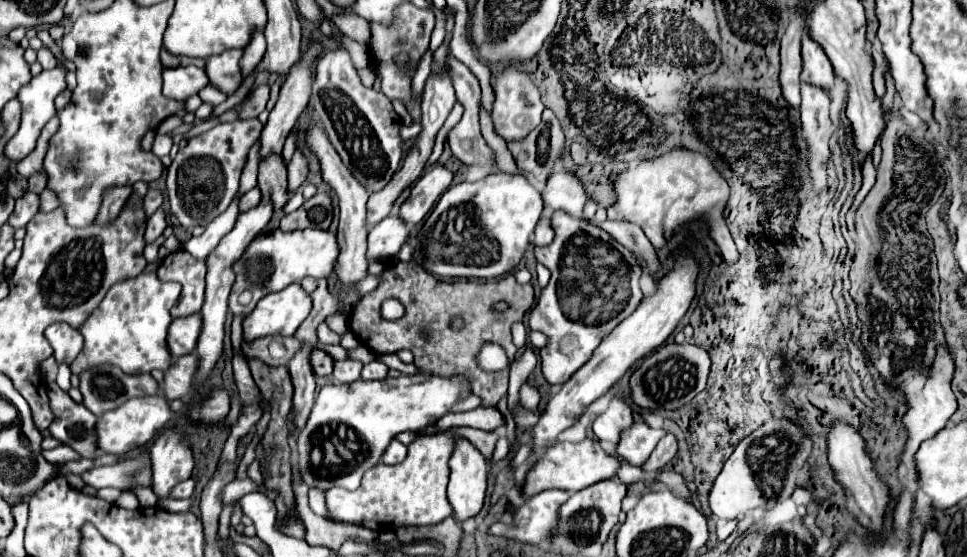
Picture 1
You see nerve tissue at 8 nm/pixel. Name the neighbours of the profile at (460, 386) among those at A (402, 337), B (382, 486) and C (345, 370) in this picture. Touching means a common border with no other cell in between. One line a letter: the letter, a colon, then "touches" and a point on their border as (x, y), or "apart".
A: touches (451, 377)
B: touches (355, 488)
C: touches (346, 382)

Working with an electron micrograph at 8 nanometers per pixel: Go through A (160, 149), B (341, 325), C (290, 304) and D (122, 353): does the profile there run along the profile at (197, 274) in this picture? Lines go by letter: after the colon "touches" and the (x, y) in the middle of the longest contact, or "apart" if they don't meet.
A: apart
B: apart
C: apart
D: touches (180, 293)

